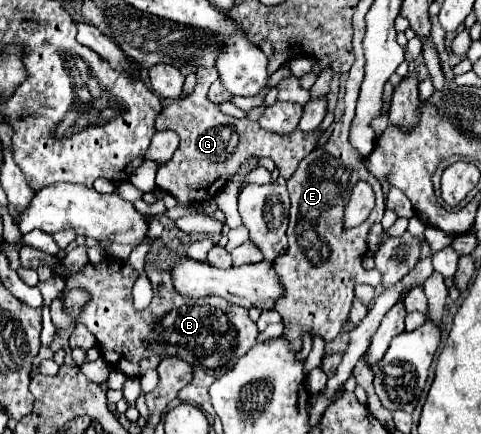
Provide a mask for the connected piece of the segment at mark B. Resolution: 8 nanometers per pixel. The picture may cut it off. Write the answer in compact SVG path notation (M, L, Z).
M109 257L109 261L101 261L101 263L89 263L89 265L85 265L85 269L81 269L81 273L73 273L73 275L69 275L65 281L65 288L61 292L61 295L57 297L50 305L50 314L52 321L56 328L66 328L70 325L70 318L64 312L63 309L63 295L64 291L68 291L70 289L85 289L85 291L89 291L91 293L91 301L89 301L89 305L83 309L83 315L81 315L81 321L87 325L87 329L95 335L95 339L97 339L97 347L101 349L101 357L109 363L109 367L111 369L117 369L117 371L121 371L123 375L127 375L127 377L141 377L143 372L147 369L156 369L161 363L161 359L163 357L169 357L169 355L175 355L175 357L181 357L181 359L185 359L185 361L189 361L191 363L191 367L193 367L193 373L195 373L195 377L193 377L193 381L189 383L189 385L185 386L178 393L178 398L183 401L189 401L189 403L195 403L201 411L205 411L205 413L209 413L209 415L213 415L213 407L211 407L211 401L209 401L209 387L211 387L211 383L217 379L217 377L221 377L221 373L225 373L225 369L227 367L233 367L237 361L239 361L239 357L243 357L253 345L255 345L255 337L257 337L257 325L249 319L249 315L247 315L247 311L245 309L241 309L241 307L235 307L235 305L229 305L225 299L221 299L221 297L201 297L201 299L185 299L185 297L181 297L177 291L175 291L175 287L173 287L173 279L171 279L171 273L167 271L167 269L161 269L155 261L151 261L151 259L147 259L145 261L145 273L147 273L147 279L151 281L151 287L153 287L153 299L151 299L151 305L147 307L147 309L143 309L143 311L137 311L135 307L133 307L133 295L131 295L131 287L133 287L133 283L137 281L137 277L139 277L139 273L129 265L129 261L121 261L121 259L113 259L113 257Z

